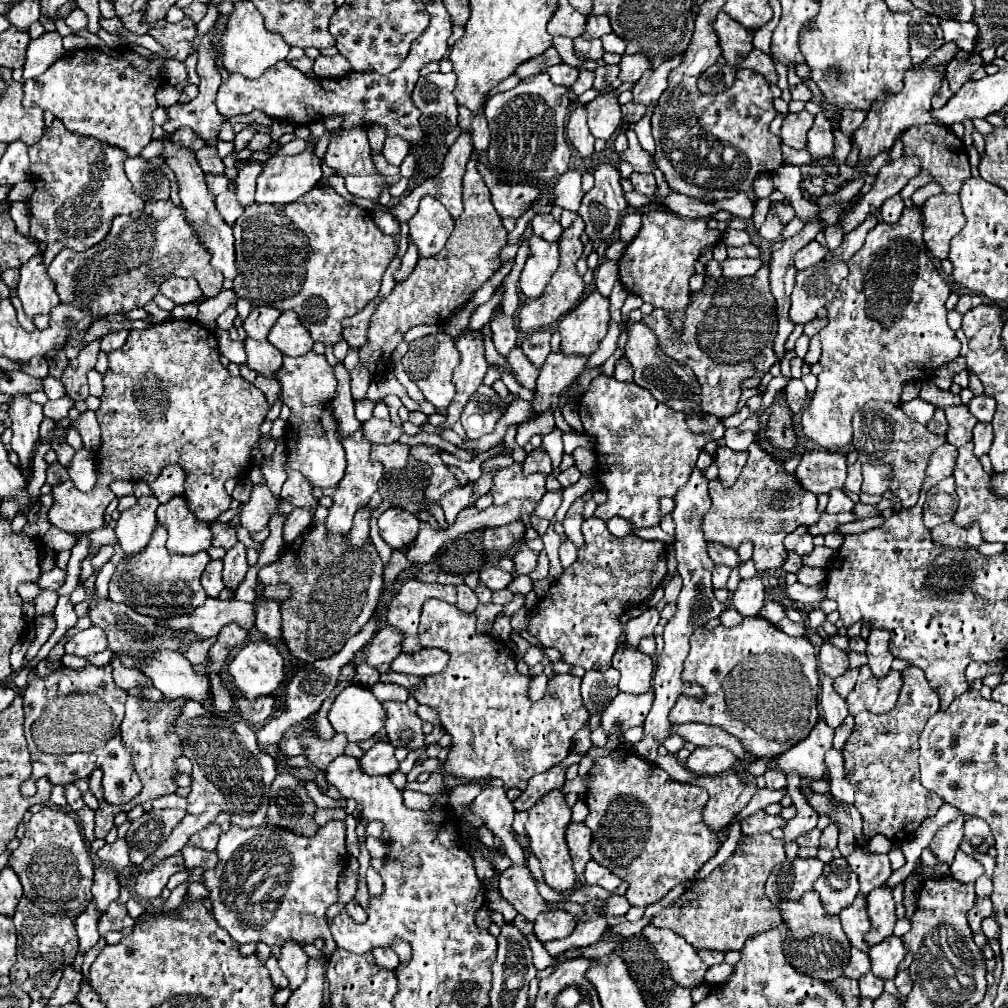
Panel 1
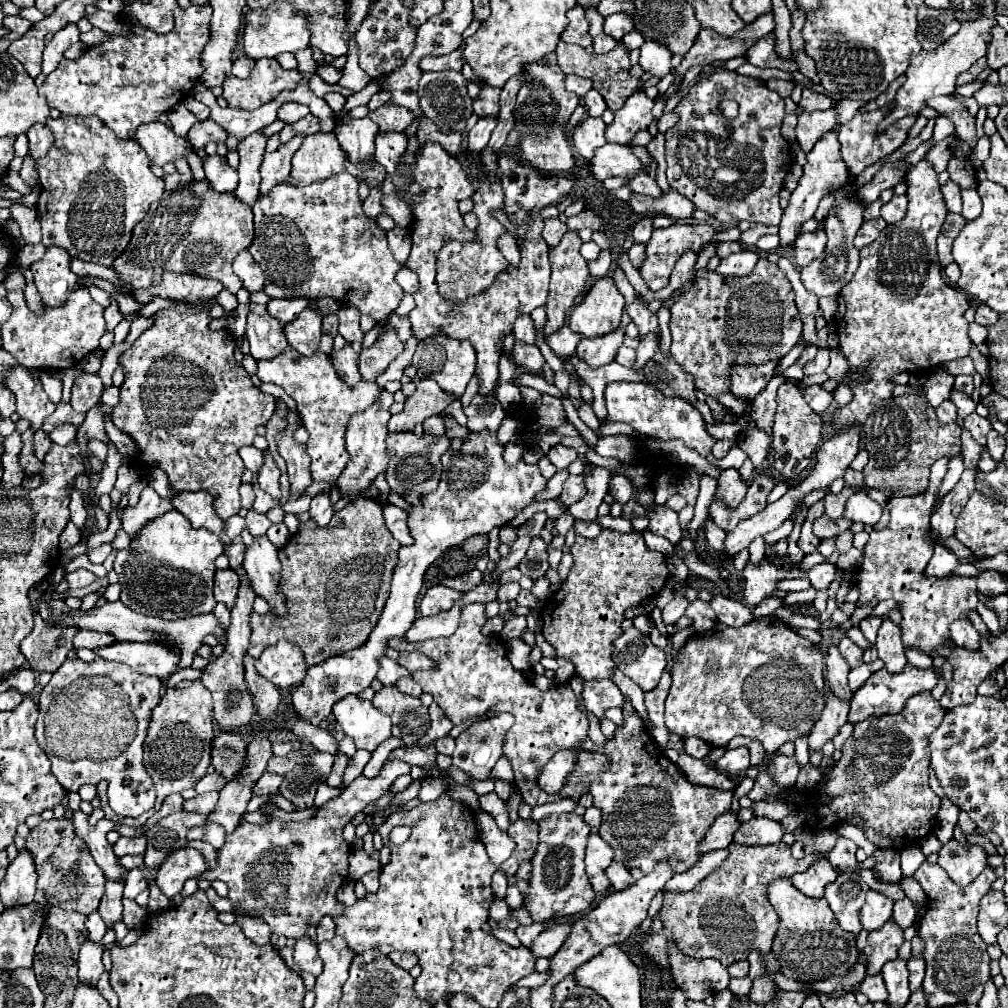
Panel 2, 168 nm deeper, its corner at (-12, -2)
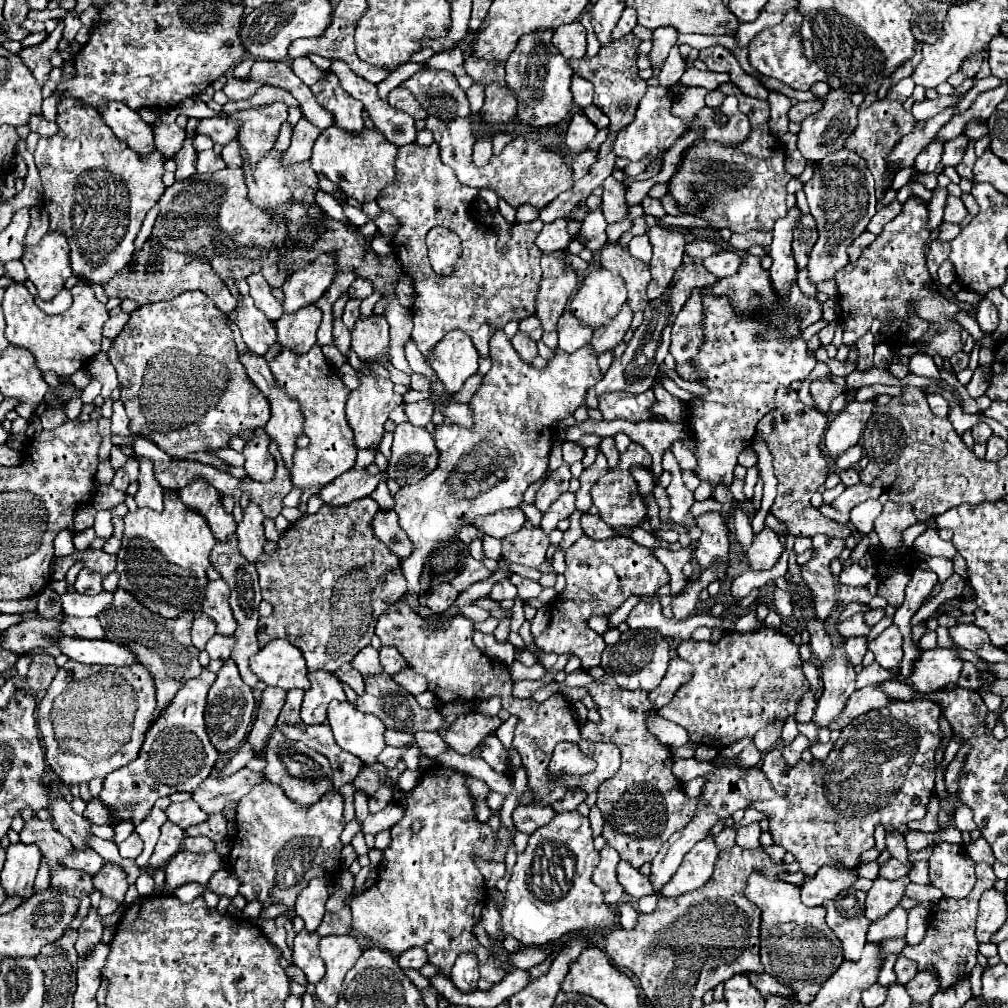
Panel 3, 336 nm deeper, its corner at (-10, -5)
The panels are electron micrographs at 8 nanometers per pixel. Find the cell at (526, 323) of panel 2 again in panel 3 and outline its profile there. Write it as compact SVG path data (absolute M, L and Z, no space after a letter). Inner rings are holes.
M536 316L520 320L520 330L526 332L526 336L532 338L532 340L540 340L542 338L542 328L540 328L540 322L538 322Z

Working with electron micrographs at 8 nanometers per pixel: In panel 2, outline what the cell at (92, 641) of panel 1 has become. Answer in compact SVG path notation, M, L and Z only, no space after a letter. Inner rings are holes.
M78 631L74 635L74 647L86 647L86 649L98 649L112 645L116 639L110 633L100 633L100 631Z

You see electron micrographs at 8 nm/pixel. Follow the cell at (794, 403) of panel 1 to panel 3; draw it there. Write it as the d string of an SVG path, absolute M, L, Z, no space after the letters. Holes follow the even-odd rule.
M814 380L810 384L810 394L814 398L814 404L820 412L828 412L830 410L830 402L842 392L842 388L834 382L828 380Z

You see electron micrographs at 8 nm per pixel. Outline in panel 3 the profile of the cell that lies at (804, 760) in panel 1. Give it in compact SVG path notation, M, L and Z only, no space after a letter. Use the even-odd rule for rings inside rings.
M842 644L834 648L834 656L824 664L822 680L824 692L818 700L818 708L812 718L816 728L828 728L828 724L844 712L846 700L856 690L856 672L854 666L846 660L846 656L842 656Z

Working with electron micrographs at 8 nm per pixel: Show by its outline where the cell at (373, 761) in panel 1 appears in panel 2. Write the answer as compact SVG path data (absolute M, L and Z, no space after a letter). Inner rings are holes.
M386 761L380 775L376 779L366 779L360 775L342 793L318 809L318 815L308 821L278 821L272 817L264 825L250 825L242 823L236 827L232 835L226 837L224 847L218 851L218 867L206 871L206 879L220 879L228 885L228 897L234 905L240 905L234 913L248 913L252 917L262 917L272 933L280 933L292 939L304 937L310 925L318 925L318 921L328 913L338 917L344 911L344 905L336 901L336 891L346 879L350 847L344 843L343 829L346 823L352 821L356 813L360 813L370 801L380 799L390 785L400 777L410 773L410 765L404 761Z

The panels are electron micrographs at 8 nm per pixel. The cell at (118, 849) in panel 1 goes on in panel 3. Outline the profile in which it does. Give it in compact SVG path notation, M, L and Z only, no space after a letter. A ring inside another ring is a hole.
M132 832L122 844L118 844L122 858L136 858L142 852L142 840L136 832Z

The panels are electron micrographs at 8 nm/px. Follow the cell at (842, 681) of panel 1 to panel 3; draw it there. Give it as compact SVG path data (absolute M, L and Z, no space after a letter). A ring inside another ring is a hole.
M872 662L870 666L866 666L866 668L858 674L858 678L856 678L856 688L860 690L860 688L864 688L864 686L868 686L868 684L876 684L876 682L890 680L896 672L898 672L898 668L886 670L886 668L882 668L878 662Z

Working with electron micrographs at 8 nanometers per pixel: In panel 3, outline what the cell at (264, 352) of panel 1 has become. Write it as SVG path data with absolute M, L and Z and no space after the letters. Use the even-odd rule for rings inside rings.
M244 296L238 306L236 306L238 318L236 324L242 332L242 338L248 346L248 350L256 356L264 356L272 346L278 344L276 338L276 326L272 320L268 320L264 316L264 312L260 312L254 302L250 300L250 296Z

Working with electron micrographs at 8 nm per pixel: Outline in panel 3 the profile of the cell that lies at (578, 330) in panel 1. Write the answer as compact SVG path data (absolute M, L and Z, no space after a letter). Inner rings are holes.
M606 268L592 270L574 300L570 302L572 314L590 328L600 328L608 324L626 302L626 288L616 272Z

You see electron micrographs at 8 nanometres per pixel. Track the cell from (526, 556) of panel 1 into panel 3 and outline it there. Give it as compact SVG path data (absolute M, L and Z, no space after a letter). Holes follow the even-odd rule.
M524 522L516 534L510 534L502 540L502 556L514 564L540 568L540 564L546 560L548 546L548 536L540 528L534 528L530 522Z

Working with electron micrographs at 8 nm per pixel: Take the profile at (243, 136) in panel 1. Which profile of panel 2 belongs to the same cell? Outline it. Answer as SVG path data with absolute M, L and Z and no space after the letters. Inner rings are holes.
M256 131L238 143L240 183L234 193L240 201L244 201L250 207L256 203L260 189L260 165L266 149L266 139L268 137L262 135L262 131Z

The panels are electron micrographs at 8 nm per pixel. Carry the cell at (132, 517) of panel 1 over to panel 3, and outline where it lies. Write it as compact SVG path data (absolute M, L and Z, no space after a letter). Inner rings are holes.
M134 456L134 458L140 462L140 476L138 476L140 490L134 496L138 508L152 508L156 512L162 512L162 508L164 508L164 492L162 492L162 486L154 478L152 462L148 458L138 458L138 456Z

